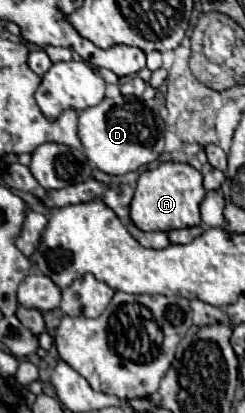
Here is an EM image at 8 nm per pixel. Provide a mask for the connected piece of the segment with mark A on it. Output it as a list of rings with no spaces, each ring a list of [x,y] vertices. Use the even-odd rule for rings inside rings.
[[[164,162],[154,170],[146,170],[138,178],[138,186],[130,204],[130,220],[144,232],[170,232],[174,228],[198,226],[200,224],[200,202],[206,190],[202,186],[202,174],[190,164]]]

